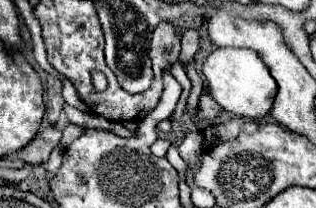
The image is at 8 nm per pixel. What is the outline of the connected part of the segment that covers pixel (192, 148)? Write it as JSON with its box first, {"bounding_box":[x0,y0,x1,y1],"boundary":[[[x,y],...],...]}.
{"bounding_box":[179,130,205,166],"boundary":[[[187,130],[185,134],[185,140],[183,144],[179,146],[179,152],[183,156],[183,160],[189,164],[189,166],[195,166],[197,164],[197,154],[205,148],[205,138],[199,130]]]}

